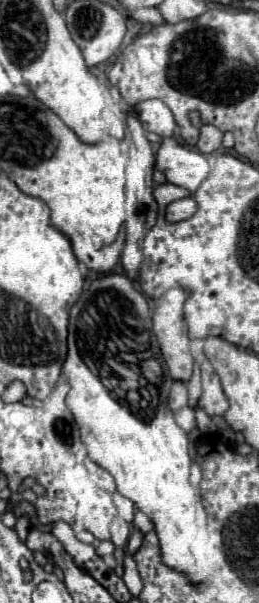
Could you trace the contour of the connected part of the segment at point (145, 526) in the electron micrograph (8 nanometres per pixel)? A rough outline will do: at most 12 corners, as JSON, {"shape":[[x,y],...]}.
{"shape":[[141,511],[132,524],[143,534],[154,529],[153,522]]}

